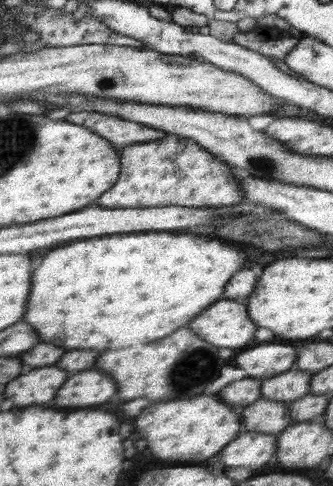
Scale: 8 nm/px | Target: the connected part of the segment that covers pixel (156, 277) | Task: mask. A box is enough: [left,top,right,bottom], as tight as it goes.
[24,232,246,352]

